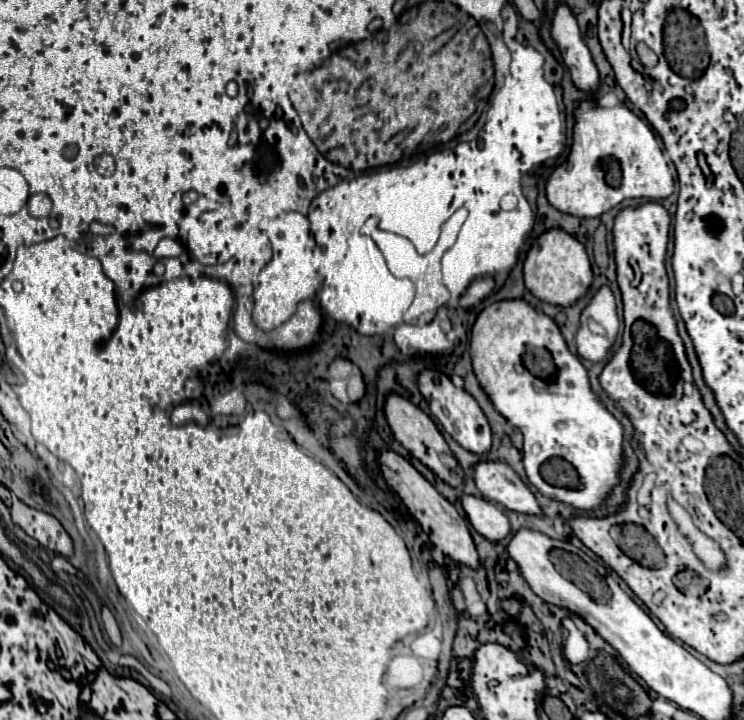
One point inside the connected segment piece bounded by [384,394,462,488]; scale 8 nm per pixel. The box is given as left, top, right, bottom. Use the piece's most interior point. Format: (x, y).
(412, 428)

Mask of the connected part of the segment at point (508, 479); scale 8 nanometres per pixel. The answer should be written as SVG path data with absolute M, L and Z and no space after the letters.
M480 462L474 468L474 482L486 500L498 502L512 512L542 516L532 490L504 462Z

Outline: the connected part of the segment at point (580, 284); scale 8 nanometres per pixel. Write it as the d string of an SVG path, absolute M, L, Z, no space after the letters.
M552 228L538 236L538 240L532 244L532 248L526 254L524 260L524 282L526 288L542 302L554 304L554 306L572 306L578 298L582 298L588 288L592 286L592 268L588 254L584 246L572 238L568 232L560 228Z

